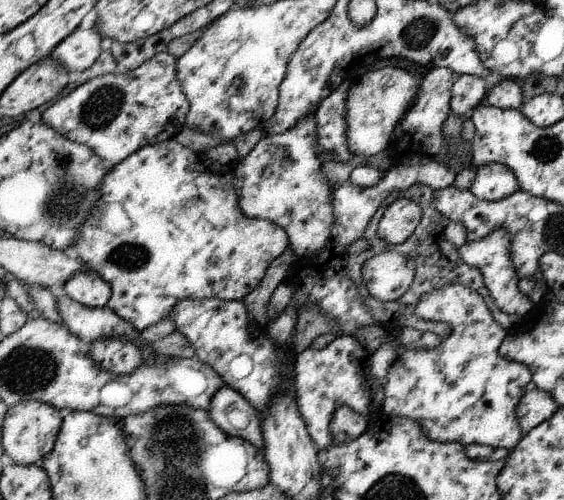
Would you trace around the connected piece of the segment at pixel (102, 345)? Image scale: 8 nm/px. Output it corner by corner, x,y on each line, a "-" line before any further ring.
104,339
95,342
91,352
98,365
118,376
132,374
144,360
139,343
121,339

